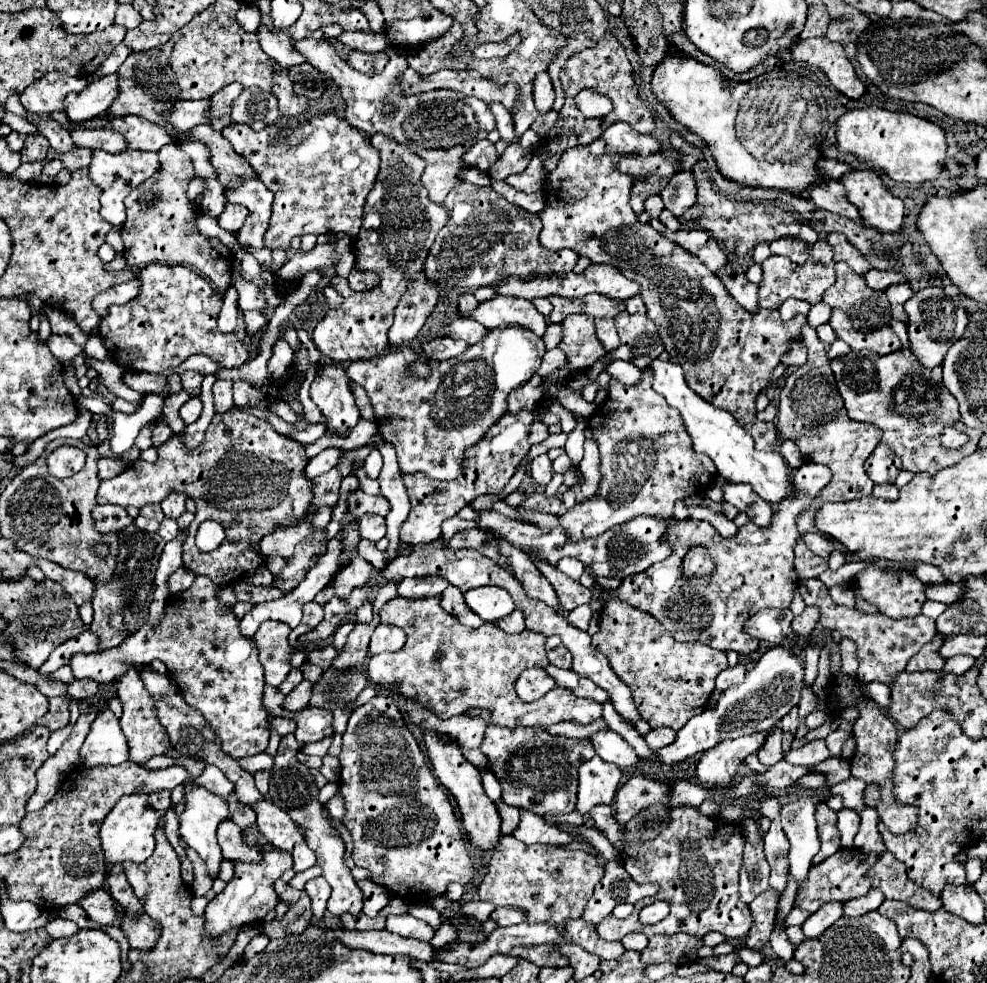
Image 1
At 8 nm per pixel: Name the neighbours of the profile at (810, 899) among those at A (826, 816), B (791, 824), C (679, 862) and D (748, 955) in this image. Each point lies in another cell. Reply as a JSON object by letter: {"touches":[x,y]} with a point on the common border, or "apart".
{"A":{"touches":[827,857]},"B":{"touches":[807,879]},"C":"apart","D":"apart"}

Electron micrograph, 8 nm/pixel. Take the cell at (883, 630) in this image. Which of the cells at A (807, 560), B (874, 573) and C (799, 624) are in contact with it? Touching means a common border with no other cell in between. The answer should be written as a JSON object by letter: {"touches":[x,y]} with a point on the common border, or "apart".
{"A":{"touches":[808,578]},"B":{"touches":[896,618]},"C":{"touches":[818,609]}}

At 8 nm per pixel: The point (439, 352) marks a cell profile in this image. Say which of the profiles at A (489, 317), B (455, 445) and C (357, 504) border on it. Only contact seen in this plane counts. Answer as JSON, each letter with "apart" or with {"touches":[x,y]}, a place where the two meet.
{"A":"apart","B":{"touches":[446,358]},"C":"apart"}

